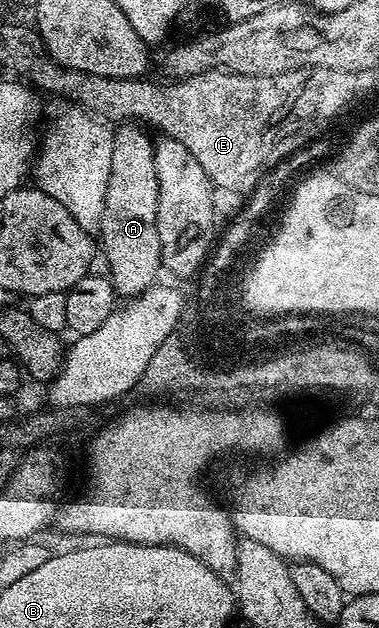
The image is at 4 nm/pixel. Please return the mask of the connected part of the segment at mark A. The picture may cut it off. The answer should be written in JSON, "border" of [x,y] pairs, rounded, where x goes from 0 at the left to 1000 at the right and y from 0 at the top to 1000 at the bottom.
{"border":[[[322,201],[309,205],[301,212],[301,231],[296,232],[296,261],[293,261],[293,277],[285,280],[285,296],[282,307],[274,309],[274,331],[269,341],[269,352],[261,355],[259,369],[264,377],[269,376],[269,389],[264,382],[264,401],[280,406],[280,420],[290,428],[285,428],[285,438],[290,441],[290,451],[301,455],[301,463],[314,473],[338,471],[335,475],[369,473],[396,459],[409,455],[412,447],[420,444],[417,433],[427,427],[425,414],[425,389],[422,389],[422,373],[414,371],[414,325],[417,325],[417,293],[414,293],[414,277],[412,277],[412,258],[406,256],[406,228],[398,212],[388,209],[383,202],[375,201]]]}

